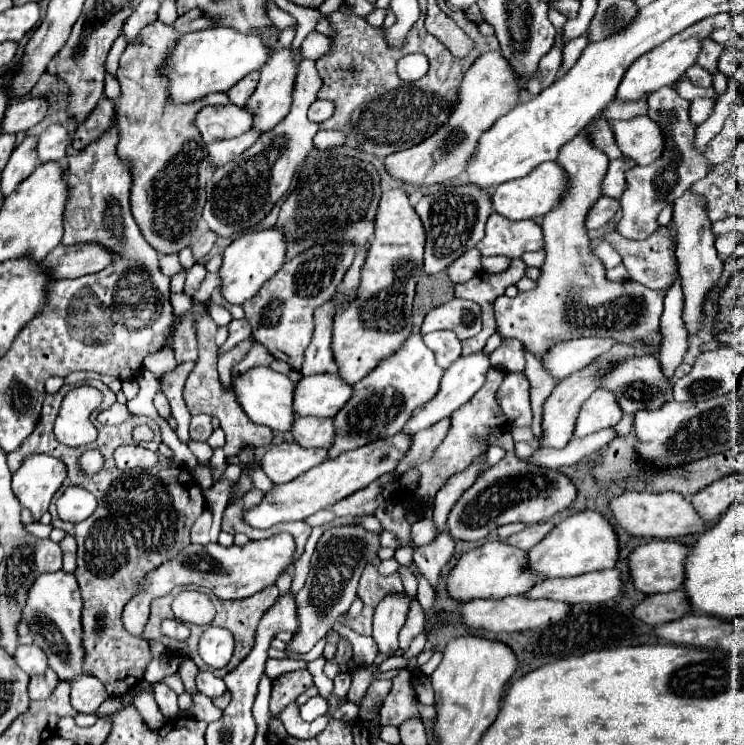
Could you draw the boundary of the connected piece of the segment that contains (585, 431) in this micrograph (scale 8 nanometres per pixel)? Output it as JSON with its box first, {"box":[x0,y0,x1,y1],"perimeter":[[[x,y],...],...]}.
{"box":[573,391,623,437],"perimeter":[[[595,391],[581,407],[573,437],[585,437],[605,427],[613,427],[621,421],[623,411],[617,407],[617,401],[609,391]]]}

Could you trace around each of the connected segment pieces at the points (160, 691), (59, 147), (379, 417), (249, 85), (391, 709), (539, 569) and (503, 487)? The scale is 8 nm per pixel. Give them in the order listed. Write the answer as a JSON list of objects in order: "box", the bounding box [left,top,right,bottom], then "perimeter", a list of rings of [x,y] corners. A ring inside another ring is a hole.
[{"box":[155,683,179,719],"perimeter":[[[157,683],[155,685],[155,701],[161,709],[161,713],[167,717],[167,719],[173,719],[177,713],[179,713],[179,707],[177,707],[177,695],[163,683]]]},{"box":[37,125,69,163],"perimeter":[[[63,125],[47,127],[37,141],[37,157],[39,163],[59,161],[69,151],[69,131]]]},{"box":[327,335,445,459],"perimeter":[[[409,335],[401,349],[385,357],[369,375],[353,385],[351,399],[333,417],[335,439],[329,447],[327,457],[335,459],[345,451],[353,451],[399,433],[411,417],[413,409],[427,403],[437,393],[443,373],[445,371],[437,367],[435,357],[431,349],[423,343],[421,335]]]},{"box":[229,71,259,107],"perimeter":[[[253,71],[249,75],[245,75],[245,79],[241,79],[241,83],[235,83],[233,89],[229,89],[229,99],[233,105],[243,107],[245,99],[249,99],[249,95],[253,93],[253,87],[257,87],[257,75],[259,71]]]},{"box":[379,669,419,727],"perimeter":[[[401,669],[399,675],[393,679],[393,687],[379,711],[381,725],[399,727],[405,719],[419,717],[415,705],[417,705],[417,693],[411,683],[411,673],[407,669]]]},{"box":[527,511,619,579],"perimeter":[[[581,511],[555,525],[553,531],[549,531],[545,539],[537,543],[537,547],[531,547],[527,551],[527,565],[541,579],[575,577],[589,571],[615,567],[617,553],[619,553],[619,541],[607,517],[603,517],[597,511]]]},{"box":[447,447,577,541],"perimeter":[[[507,447],[505,457],[497,465],[489,467],[483,473],[483,477],[479,477],[457,501],[457,505],[449,513],[447,527],[455,539],[477,541],[487,537],[489,529],[507,523],[521,521],[525,525],[531,525],[531,523],[547,521],[555,513],[567,509],[575,501],[575,497],[577,497],[575,485],[561,471],[519,461]]]}]

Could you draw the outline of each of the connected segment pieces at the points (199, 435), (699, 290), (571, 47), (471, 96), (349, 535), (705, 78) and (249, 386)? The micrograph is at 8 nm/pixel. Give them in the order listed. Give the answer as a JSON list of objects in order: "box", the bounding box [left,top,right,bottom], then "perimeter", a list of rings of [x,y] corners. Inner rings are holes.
[{"box":[189,415,213,441],"perimeter":[[[193,415],[191,425],[189,425],[189,435],[191,435],[191,439],[193,439],[193,441],[207,441],[211,433],[213,433],[211,417],[209,417],[209,415]]]},{"box":[673,191,723,333],"perimeter":[[[687,191],[681,195],[681,199],[675,199],[673,203],[673,233],[675,233],[675,243],[677,243],[677,261],[679,261],[679,273],[681,273],[681,283],[683,283],[683,295],[685,295],[685,309],[683,309],[683,323],[689,333],[697,333],[701,321],[703,321],[703,301],[707,291],[717,285],[721,271],[723,271],[723,261],[717,255],[715,249],[715,237],[711,233],[711,223],[705,219],[705,209],[701,207],[699,195],[693,195]]]},{"box":[559,35,587,75],"perimeter":[[[581,35],[581,37],[569,41],[569,43],[563,47],[563,63],[561,63],[559,75],[565,75],[565,73],[575,65],[575,61],[581,57],[581,53],[583,53],[585,47],[587,47],[585,35]]]},{"box":[385,51,521,185],"perimeter":[[[489,51],[481,55],[457,91],[457,103],[449,115],[449,119],[437,129],[429,139],[421,141],[419,145],[387,155],[385,169],[393,179],[405,181],[409,185],[437,185],[459,177],[465,171],[465,159],[473,155],[473,147],[477,139],[493,125],[505,111],[511,111],[515,105],[521,103],[521,85],[517,83],[517,75],[509,71],[509,63],[501,59],[501,51]]]},{"box":[287,527,379,653],"perimeter":[[[333,527],[325,531],[311,557],[311,567],[303,589],[295,595],[299,629],[287,643],[289,653],[309,653],[315,643],[325,637],[343,613],[349,611],[357,597],[357,583],[367,561],[379,551],[379,535],[369,533],[363,527]]]},{"box":[687,65,713,87],"perimeter":[[[693,65],[693,67],[689,67],[689,71],[687,71],[687,79],[689,79],[693,85],[701,85],[701,87],[711,87],[711,85],[713,85],[711,73],[705,71],[701,65]]]},{"box":[233,367,293,431],"perimeter":[[[255,367],[245,371],[243,375],[233,377],[233,391],[235,397],[241,405],[241,409],[245,411],[245,415],[257,423],[257,425],[265,425],[273,431],[289,431],[289,423],[293,423],[293,381],[289,381],[287,375],[273,371],[271,367]]]}]

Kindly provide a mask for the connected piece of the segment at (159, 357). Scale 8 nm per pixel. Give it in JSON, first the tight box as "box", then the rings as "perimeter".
{"box":[143,345,177,377],"perimeter":[[[165,345],[165,347],[161,347],[159,351],[147,355],[147,357],[143,359],[143,367],[147,367],[149,371],[153,371],[157,377],[161,377],[163,373],[175,369],[175,367],[177,367],[177,361],[175,361],[175,357],[173,357],[173,349]]]}

